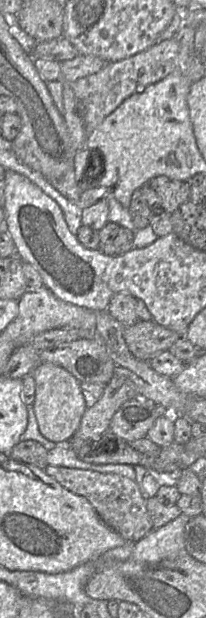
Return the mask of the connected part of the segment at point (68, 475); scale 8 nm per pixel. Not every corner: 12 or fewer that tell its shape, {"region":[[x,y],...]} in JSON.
{"region":[[54,465],[44,471],[85,497],[126,541],[154,529],[134,480]]}

